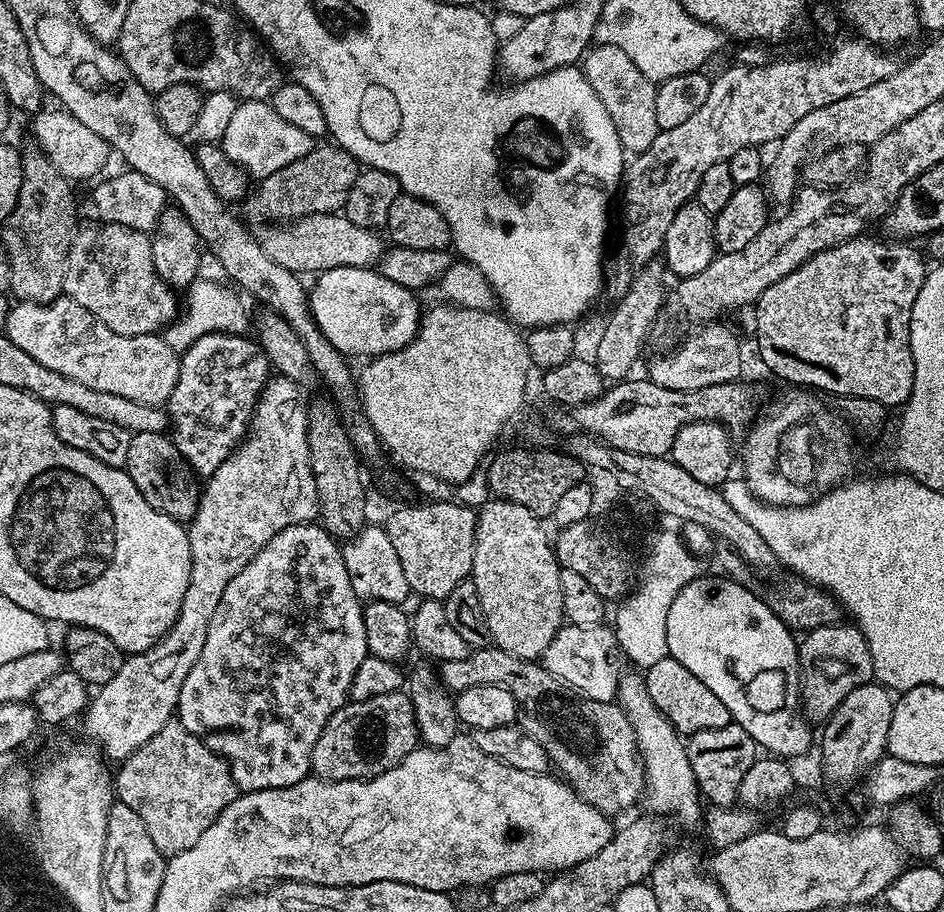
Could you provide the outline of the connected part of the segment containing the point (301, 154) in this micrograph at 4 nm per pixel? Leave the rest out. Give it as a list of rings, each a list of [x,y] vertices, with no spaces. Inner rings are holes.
[[[245,100],[237,103],[222,147],[226,159],[248,173],[253,181],[259,182],[274,174],[274,170],[282,170],[282,166],[290,166],[290,162],[306,158],[308,151],[314,147],[314,137],[297,130],[291,122],[285,122],[268,100]]]

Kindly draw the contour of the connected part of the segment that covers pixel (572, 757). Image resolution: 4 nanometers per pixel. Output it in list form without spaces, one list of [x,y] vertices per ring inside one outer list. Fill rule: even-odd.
[[[495,646],[473,648],[470,654],[466,654],[466,658],[441,663],[438,675],[441,684],[452,694],[470,690],[470,686],[477,683],[502,686],[502,690],[508,691],[516,703],[518,727],[526,734],[530,734],[530,738],[534,738],[534,742],[538,742],[542,750],[546,750],[549,765],[553,769],[557,768],[555,771],[559,773],[564,783],[605,816],[616,818],[619,812],[638,804],[644,791],[644,766],[636,751],[636,735],[630,726],[630,718],[626,718],[619,703],[607,704],[597,700],[586,700],[573,692],[567,684],[554,678],[554,674],[547,672],[537,661],[523,660]]]

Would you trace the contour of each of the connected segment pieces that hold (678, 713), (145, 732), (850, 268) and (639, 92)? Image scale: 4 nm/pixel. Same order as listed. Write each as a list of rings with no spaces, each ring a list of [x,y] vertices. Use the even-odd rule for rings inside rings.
[[[672,656],[662,658],[662,662],[654,662],[654,666],[643,673],[643,677],[646,690],[650,690],[650,702],[658,706],[660,713],[674,725],[677,732],[691,734],[702,730],[718,730],[718,726],[733,723],[730,710],[726,710],[723,702]]]
[[[279,374],[273,375],[265,384],[262,394],[256,400],[256,409],[252,411],[250,434],[237,444],[230,458],[226,458],[226,462],[222,462],[222,466],[218,466],[218,470],[207,477],[200,494],[200,504],[187,525],[192,565],[190,582],[186,586],[176,621],[157,644],[145,652],[133,652],[125,658],[118,674],[114,674],[110,682],[99,685],[97,692],[100,693],[91,697],[82,716],[84,732],[90,739],[96,740],[95,747],[109,761],[124,761],[131,752],[138,750],[138,746],[148,742],[154,734],[158,734],[158,730],[162,730],[162,726],[173,719],[182,682],[186,682],[190,666],[194,666],[198,654],[202,652],[202,642],[206,642],[210,618],[214,618],[218,598],[222,598],[222,590],[226,590],[230,578],[234,578],[234,574],[238,574],[238,570],[250,558],[254,558],[254,554],[258,554],[258,550],[262,550],[262,546],[266,546],[274,534],[286,530],[286,526],[313,523],[319,517],[316,476],[310,466],[308,405],[306,396],[300,392],[303,392],[301,385]]]
[[[869,234],[855,236],[852,240],[842,242],[833,248],[822,250],[814,254],[798,270],[786,274],[774,286],[770,286],[759,296],[754,305],[756,311],[756,348],[760,351],[760,360],[780,380],[792,384],[788,386],[803,386],[817,393],[833,392],[836,396],[848,396],[857,400],[872,400],[876,404],[883,404],[885,409],[899,409],[910,398],[914,390],[914,354],[912,353],[912,307],[918,298],[918,290],[922,290],[922,282],[926,275],[924,260],[926,256],[908,242],[893,242],[891,239],[875,240]]]
[[[596,44],[589,47],[582,57],[584,77],[594,86],[594,94],[606,106],[606,114],[610,114],[610,122],[614,122],[614,130],[618,130],[618,138],[622,142],[625,153],[645,152],[660,133],[658,114],[654,110],[656,84],[618,46]]]

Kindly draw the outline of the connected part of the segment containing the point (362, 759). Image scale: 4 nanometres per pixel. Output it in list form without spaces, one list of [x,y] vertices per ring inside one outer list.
[[[407,691],[378,694],[378,698],[352,700],[339,708],[326,722],[322,734],[318,734],[318,742],[314,742],[312,751],[310,772],[322,780],[373,780],[378,774],[398,766],[398,762],[402,762],[402,758],[406,758],[406,754],[410,754],[417,746],[414,706]]]

